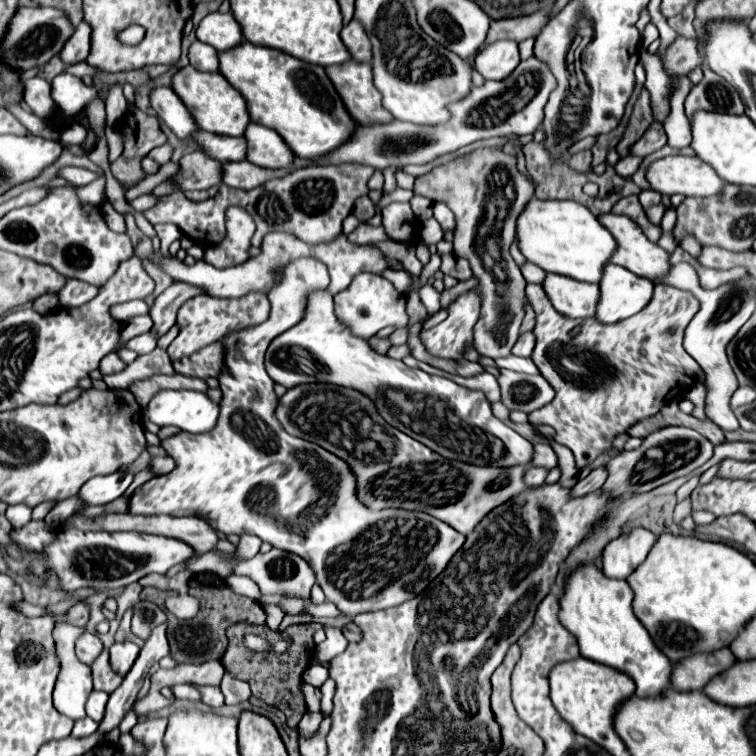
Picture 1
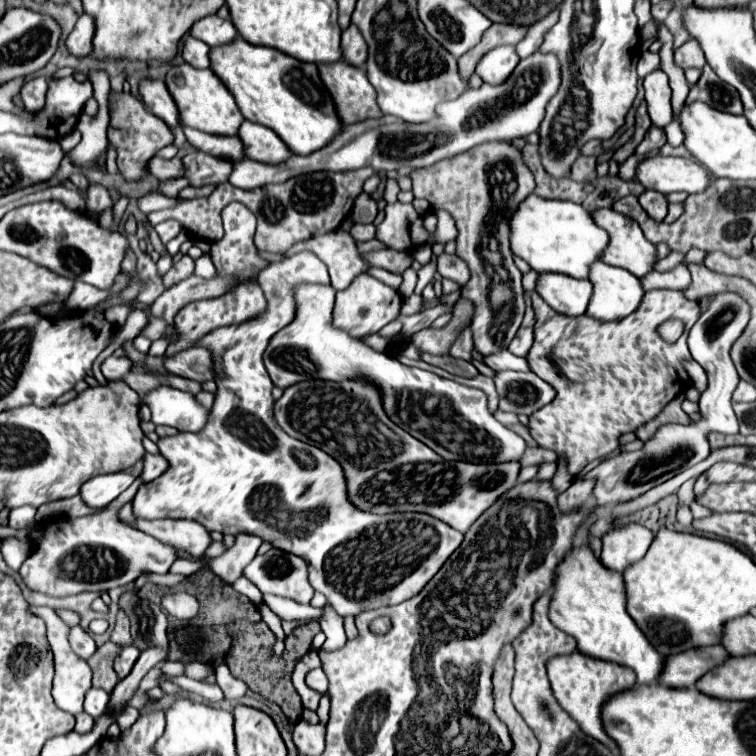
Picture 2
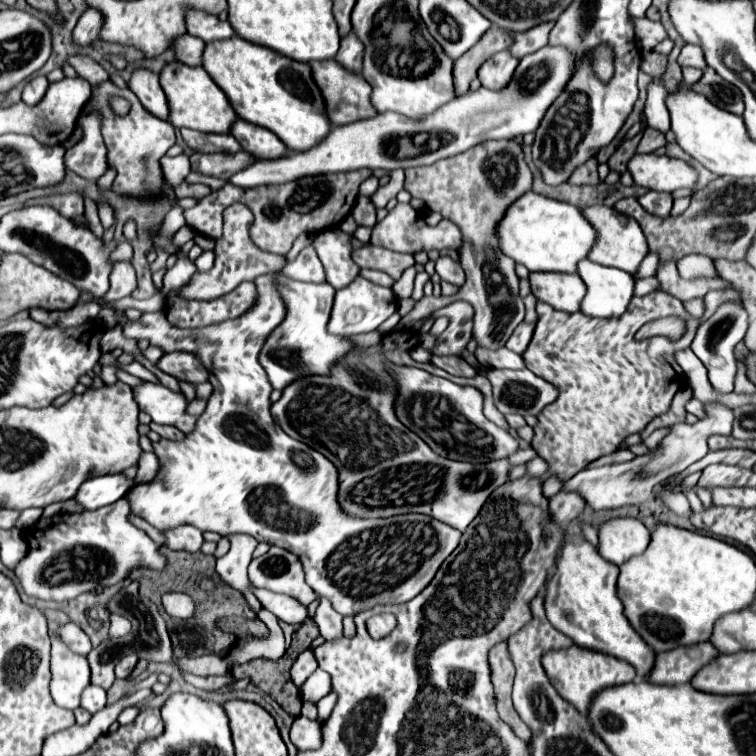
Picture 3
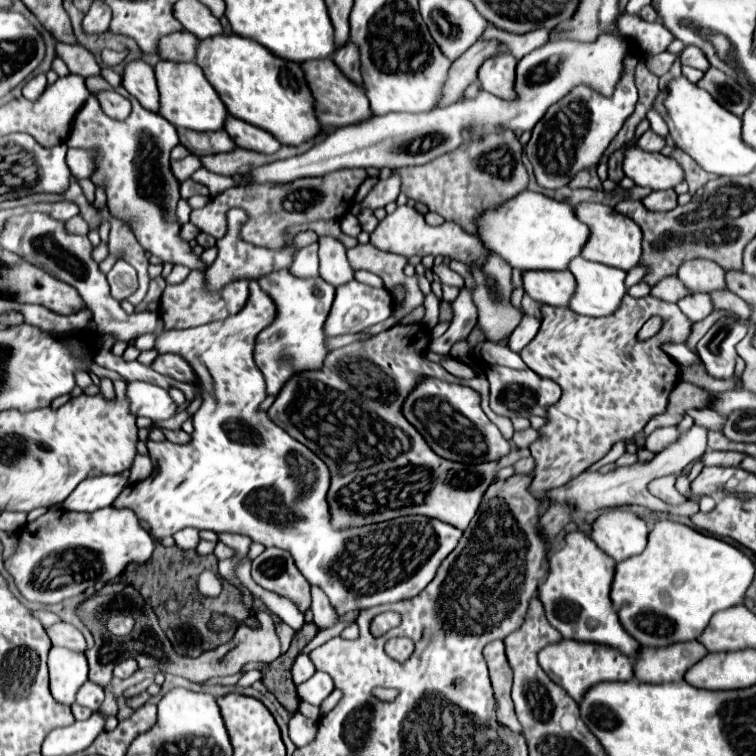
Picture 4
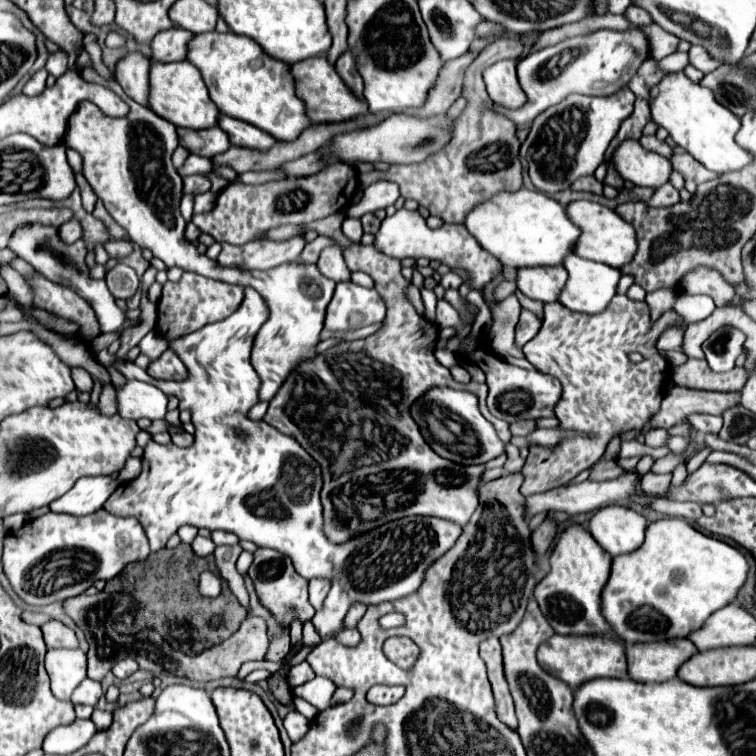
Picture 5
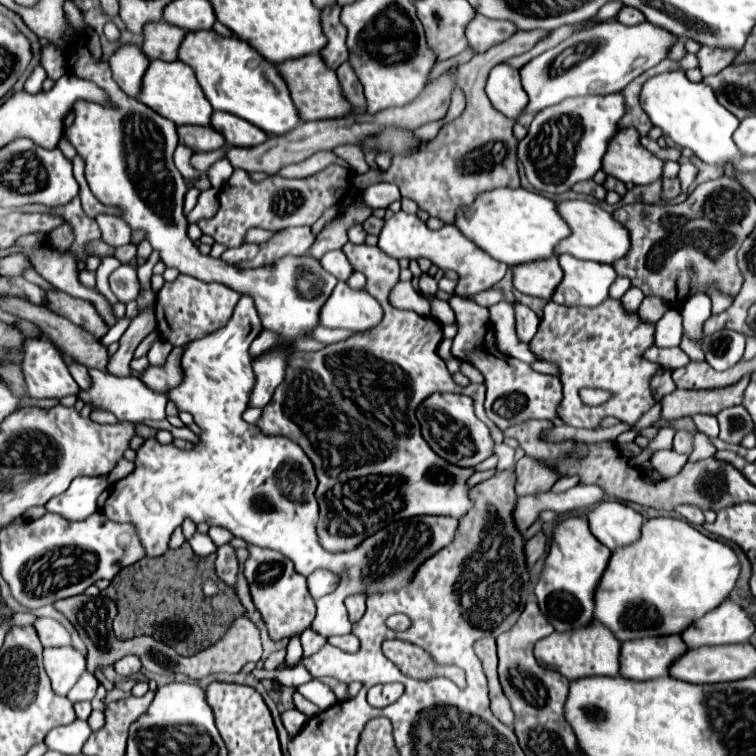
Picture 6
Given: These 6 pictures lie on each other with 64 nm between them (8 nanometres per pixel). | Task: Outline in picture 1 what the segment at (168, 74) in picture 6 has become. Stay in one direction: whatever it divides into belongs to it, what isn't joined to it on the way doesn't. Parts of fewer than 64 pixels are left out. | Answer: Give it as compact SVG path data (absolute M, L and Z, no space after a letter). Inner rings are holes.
M184 66L172 78L172 88L184 102L188 102L192 114L196 114L196 124L200 124L204 132L244 136L248 124L252 122L248 102L236 88L232 88L232 84L220 72L196 72L192 66Z

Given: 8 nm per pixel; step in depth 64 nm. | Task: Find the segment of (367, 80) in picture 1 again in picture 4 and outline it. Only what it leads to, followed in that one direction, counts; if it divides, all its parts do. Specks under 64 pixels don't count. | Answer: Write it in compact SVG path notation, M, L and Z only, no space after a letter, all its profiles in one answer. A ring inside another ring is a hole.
M332 58L308 60L302 64L302 68L308 76L308 86L312 88L312 92L316 92L316 104L318 104L316 116L320 116L320 124L324 124L326 128L340 128L340 126L348 126L372 118L372 110L364 86L354 84L350 78L346 78Z

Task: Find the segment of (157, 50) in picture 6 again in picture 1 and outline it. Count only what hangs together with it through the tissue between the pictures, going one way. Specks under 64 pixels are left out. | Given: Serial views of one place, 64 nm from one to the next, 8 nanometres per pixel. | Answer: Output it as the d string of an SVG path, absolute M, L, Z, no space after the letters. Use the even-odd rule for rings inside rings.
M194 42L190 46L190 64L196 68L196 70L202 70L202 72L218 72L220 70L220 62L218 62L218 52L204 44L204 42Z

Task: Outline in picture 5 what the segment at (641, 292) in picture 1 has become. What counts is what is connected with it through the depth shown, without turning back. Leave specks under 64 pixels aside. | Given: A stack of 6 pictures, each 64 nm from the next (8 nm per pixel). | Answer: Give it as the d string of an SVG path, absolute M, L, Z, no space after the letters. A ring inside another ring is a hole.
M576 254L564 260L564 268L570 274L568 288L560 296L560 304L574 312L598 314L604 312L612 298L618 294L618 280L622 272L618 268L584 260Z

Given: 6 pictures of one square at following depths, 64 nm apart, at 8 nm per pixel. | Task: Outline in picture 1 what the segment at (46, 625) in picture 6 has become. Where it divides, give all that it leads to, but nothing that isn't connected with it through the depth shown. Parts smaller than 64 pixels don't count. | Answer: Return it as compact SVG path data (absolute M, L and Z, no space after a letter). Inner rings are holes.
M86 632L86 636L82 636L78 642L76 642L76 656L80 662L84 662L86 666L90 666L104 650L104 644L102 640L98 638L98 634L90 634Z

